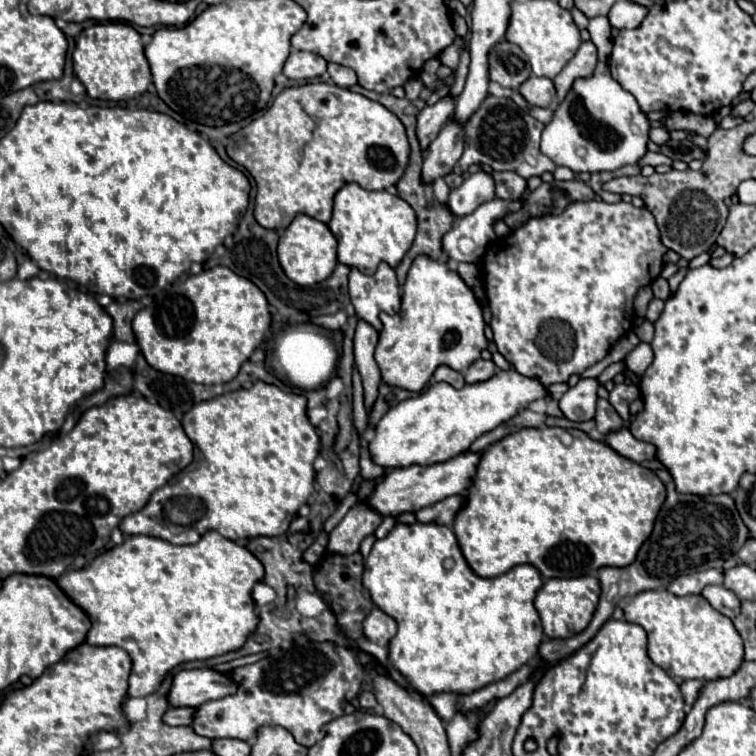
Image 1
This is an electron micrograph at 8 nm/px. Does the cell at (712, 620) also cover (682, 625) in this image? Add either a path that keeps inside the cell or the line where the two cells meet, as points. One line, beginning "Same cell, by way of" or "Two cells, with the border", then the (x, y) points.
Same cell, by way of (700, 634)

